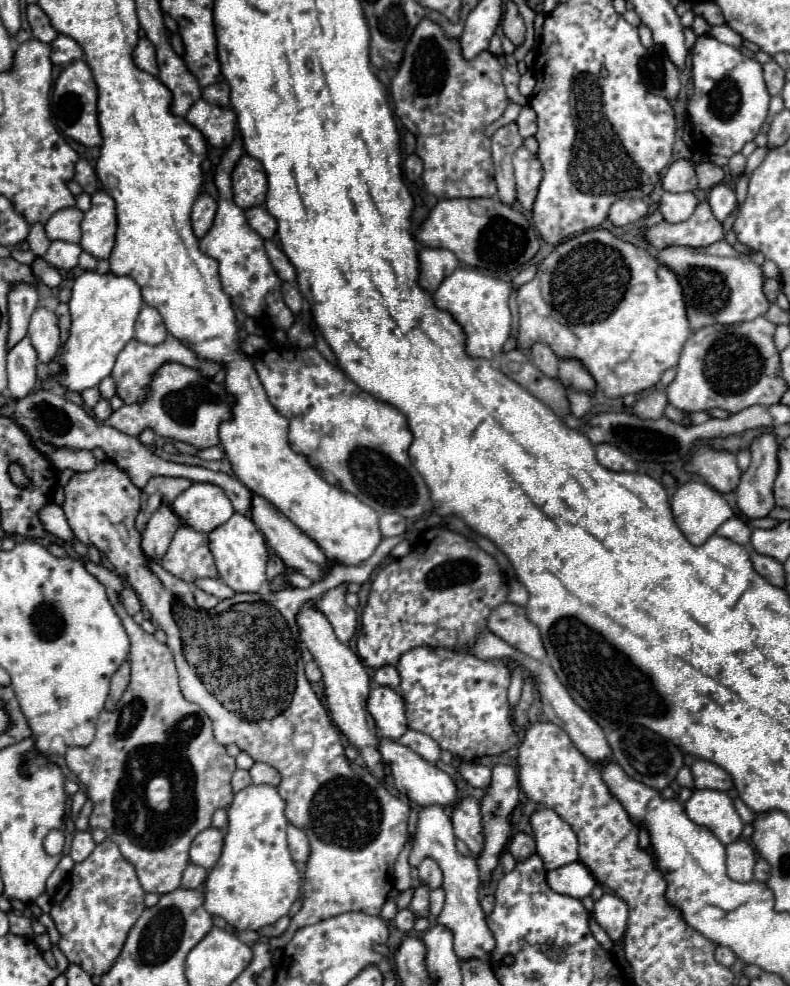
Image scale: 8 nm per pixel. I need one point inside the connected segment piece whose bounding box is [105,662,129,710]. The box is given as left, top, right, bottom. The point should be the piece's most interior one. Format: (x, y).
(119, 680)

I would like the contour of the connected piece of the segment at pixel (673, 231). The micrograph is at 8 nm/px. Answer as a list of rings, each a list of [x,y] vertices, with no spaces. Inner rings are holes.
[[[707,202],[699,204],[695,214],[687,222],[669,224],[663,220],[645,232],[645,240],[655,250],[661,250],[667,246],[701,248],[701,246],[709,246],[721,238],[723,238],[723,228],[721,228],[721,224],[717,224]]]

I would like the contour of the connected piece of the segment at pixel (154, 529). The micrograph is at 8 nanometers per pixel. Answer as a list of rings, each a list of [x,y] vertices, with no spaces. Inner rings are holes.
[[[165,504],[159,506],[159,510],[149,518],[145,532],[141,534],[143,556],[153,562],[159,562],[171,544],[177,524],[179,524],[179,520],[173,514],[173,510],[165,508]]]

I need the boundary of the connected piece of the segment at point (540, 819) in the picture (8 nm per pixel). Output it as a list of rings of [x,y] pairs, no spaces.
[[[543,808],[531,816],[537,854],[547,870],[577,862],[577,836],[557,812]]]

